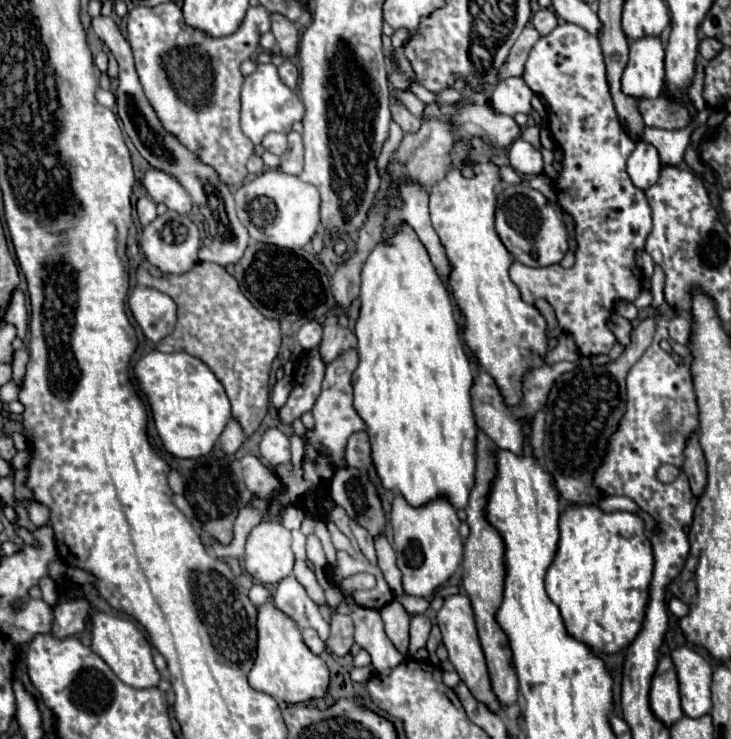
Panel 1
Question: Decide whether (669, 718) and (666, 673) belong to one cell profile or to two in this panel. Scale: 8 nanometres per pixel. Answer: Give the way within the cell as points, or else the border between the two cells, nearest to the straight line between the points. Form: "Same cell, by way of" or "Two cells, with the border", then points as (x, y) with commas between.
Same cell, by way of (673, 712)

